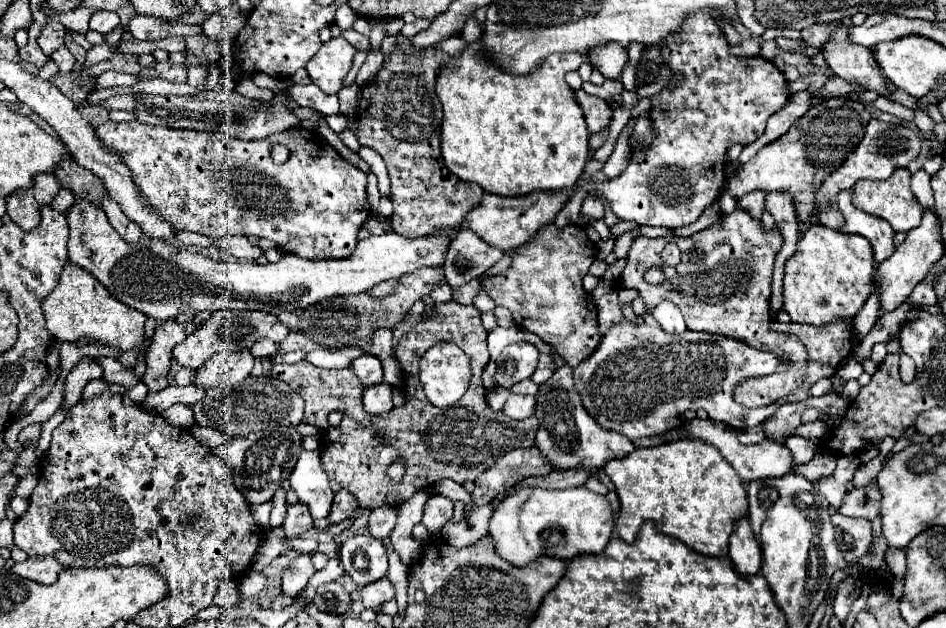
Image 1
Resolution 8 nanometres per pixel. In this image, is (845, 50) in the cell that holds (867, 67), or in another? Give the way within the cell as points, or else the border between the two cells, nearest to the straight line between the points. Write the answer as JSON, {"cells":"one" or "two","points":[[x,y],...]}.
{"cells":"one","points":[[862,72]]}

